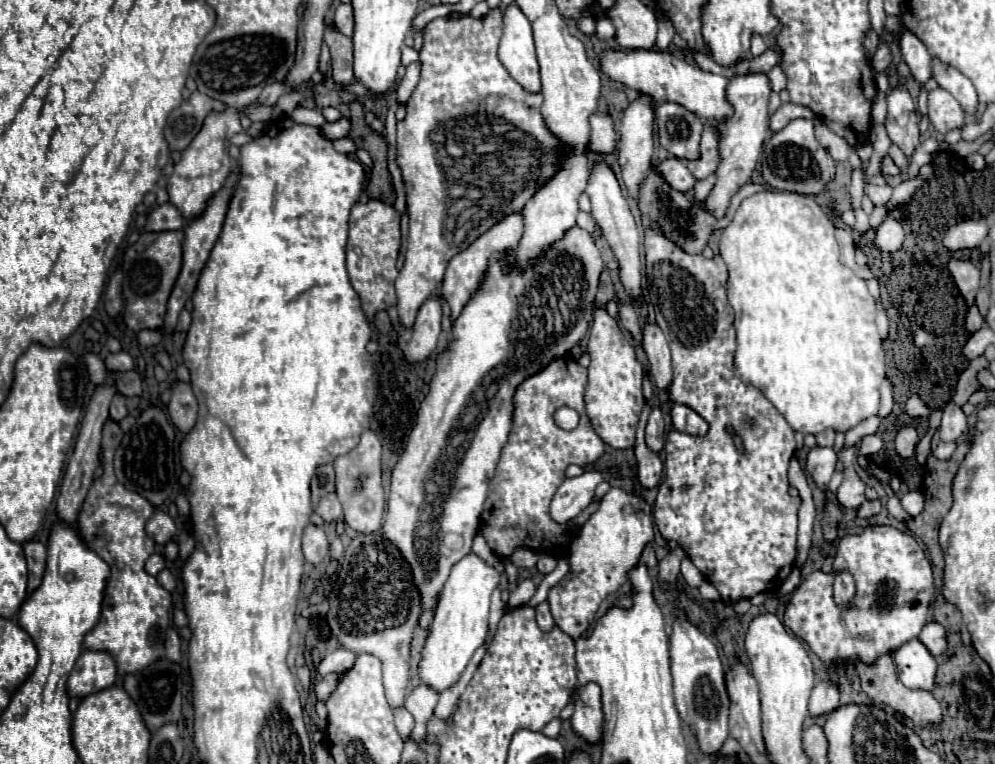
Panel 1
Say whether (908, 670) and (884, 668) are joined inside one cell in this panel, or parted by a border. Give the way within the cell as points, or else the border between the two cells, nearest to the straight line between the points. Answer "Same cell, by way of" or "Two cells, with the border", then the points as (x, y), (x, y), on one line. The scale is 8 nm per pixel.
Two cells, with the border (892, 656), (893, 661), (896, 663), (900, 680), (903, 682), (903, 685), (905, 685), (905, 687), (908, 687), (913, 691), (921, 690), (932, 692)

